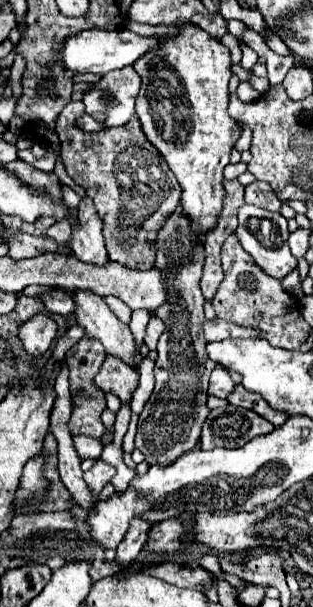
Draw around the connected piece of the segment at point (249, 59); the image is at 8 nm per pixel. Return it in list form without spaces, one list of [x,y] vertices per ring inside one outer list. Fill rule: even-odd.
[[[237,37],[237,39],[242,50],[242,59],[240,65],[244,69],[251,70],[258,61],[258,55],[246,43],[243,42],[242,37]]]

